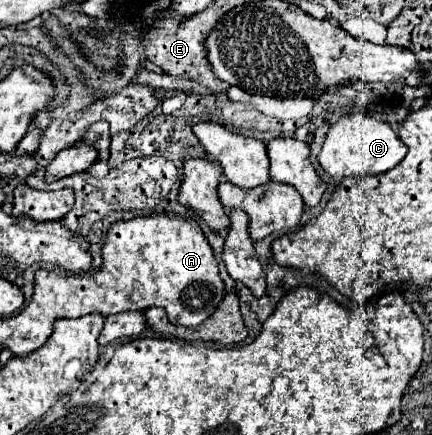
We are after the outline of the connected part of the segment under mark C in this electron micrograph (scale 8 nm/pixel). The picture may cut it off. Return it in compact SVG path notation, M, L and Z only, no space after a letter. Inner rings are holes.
M351 113L341 117L335 125L331 125L327 139L323 143L323 149L319 153L319 163L323 171L337 181L343 181L345 177L353 175L379 175L403 161L407 153L407 147L401 143L401 139L393 133L389 123L377 121L365 113Z

